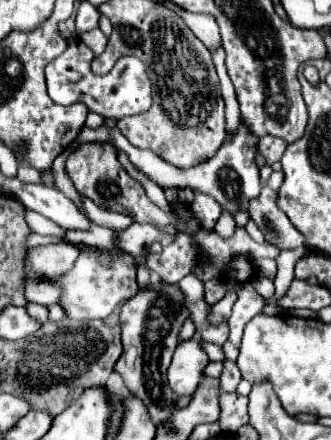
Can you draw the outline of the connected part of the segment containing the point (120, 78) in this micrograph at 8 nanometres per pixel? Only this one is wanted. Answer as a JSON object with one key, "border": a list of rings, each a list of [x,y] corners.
{"border":[[[77,41],[71,43],[63,55],[59,55],[45,67],[47,91],[55,103],[59,105],[85,103],[89,111],[95,111],[101,117],[115,117],[115,119],[121,119],[125,115],[137,115],[151,107],[151,81],[147,75],[147,67],[141,60],[133,56],[121,57],[110,73],[97,76],[91,73],[91,59],[93,59],[91,49],[81,41]]]}

